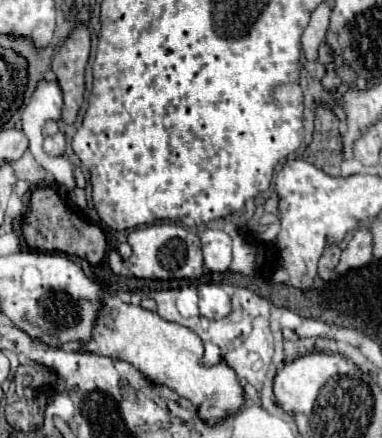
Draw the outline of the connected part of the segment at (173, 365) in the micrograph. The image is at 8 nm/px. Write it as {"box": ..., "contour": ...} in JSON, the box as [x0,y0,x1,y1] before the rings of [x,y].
{"box":[83,296,243,422],"contour":[[[101,296],[101,312],[95,320],[91,340],[83,346],[91,354],[133,364],[145,376],[153,378],[153,382],[167,386],[181,398],[187,398],[199,410],[199,416],[207,422],[219,422],[227,412],[233,414],[243,404],[243,388],[239,386],[235,372],[225,362],[213,368],[203,368],[199,364],[203,342],[195,332],[181,324],[163,320],[157,312],[127,304],[117,296]]]}

